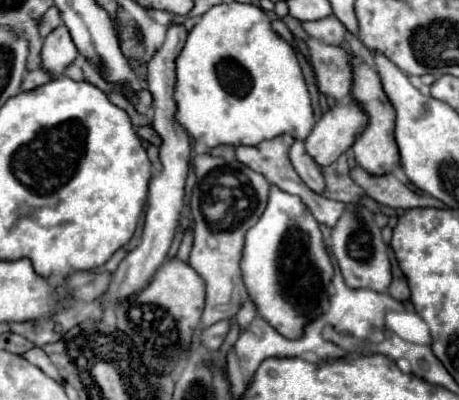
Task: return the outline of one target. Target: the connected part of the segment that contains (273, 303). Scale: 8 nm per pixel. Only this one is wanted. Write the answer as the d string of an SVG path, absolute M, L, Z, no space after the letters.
M271 186L263 216L245 234L241 274L257 314L289 340L301 338L305 326L329 308L333 264L323 244L321 224L299 196Z

